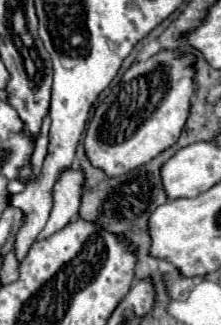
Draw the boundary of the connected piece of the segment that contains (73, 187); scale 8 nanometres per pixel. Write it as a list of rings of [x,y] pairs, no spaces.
[[[81,169],[63,171],[61,179],[53,189],[53,209],[51,209],[49,221],[37,239],[51,237],[59,229],[63,229],[73,217],[77,217],[79,205],[81,205],[81,193],[83,193],[81,189],[83,189]]]

